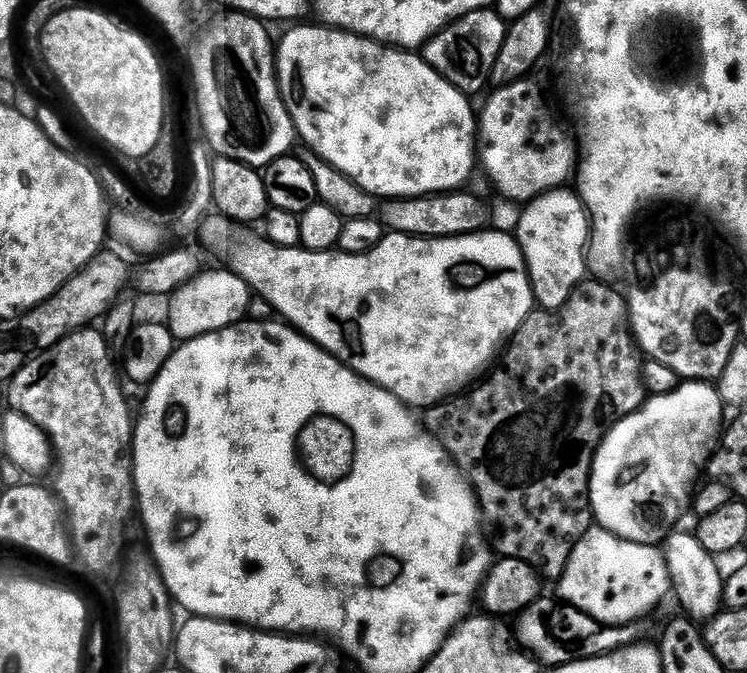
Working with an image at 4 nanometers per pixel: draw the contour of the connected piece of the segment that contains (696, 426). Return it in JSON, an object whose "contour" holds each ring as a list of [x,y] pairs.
{"contour":[[[684,382],[675,388],[672,392],[668,392],[665,396],[652,396],[645,399],[644,404],[632,415],[627,416],[625,420],[619,420],[618,423],[611,425],[604,433],[604,440],[600,443],[598,459],[592,465],[592,477],[588,483],[588,501],[592,503],[592,514],[595,523],[601,528],[610,530],[618,538],[629,540],[630,542],[638,542],[639,544],[650,544],[653,546],[663,545],[663,540],[672,532],[672,527],[689,514],[693,507],[694,493],[697,491],[698,483],[696,479],[700,476],[700,471],[709,467],[710,461],[718,447],[718,441],[722,436],[722,429],[725,427],[724,412],[726,405],[720,399],[720,393],[711,383],[708,382]]]}

